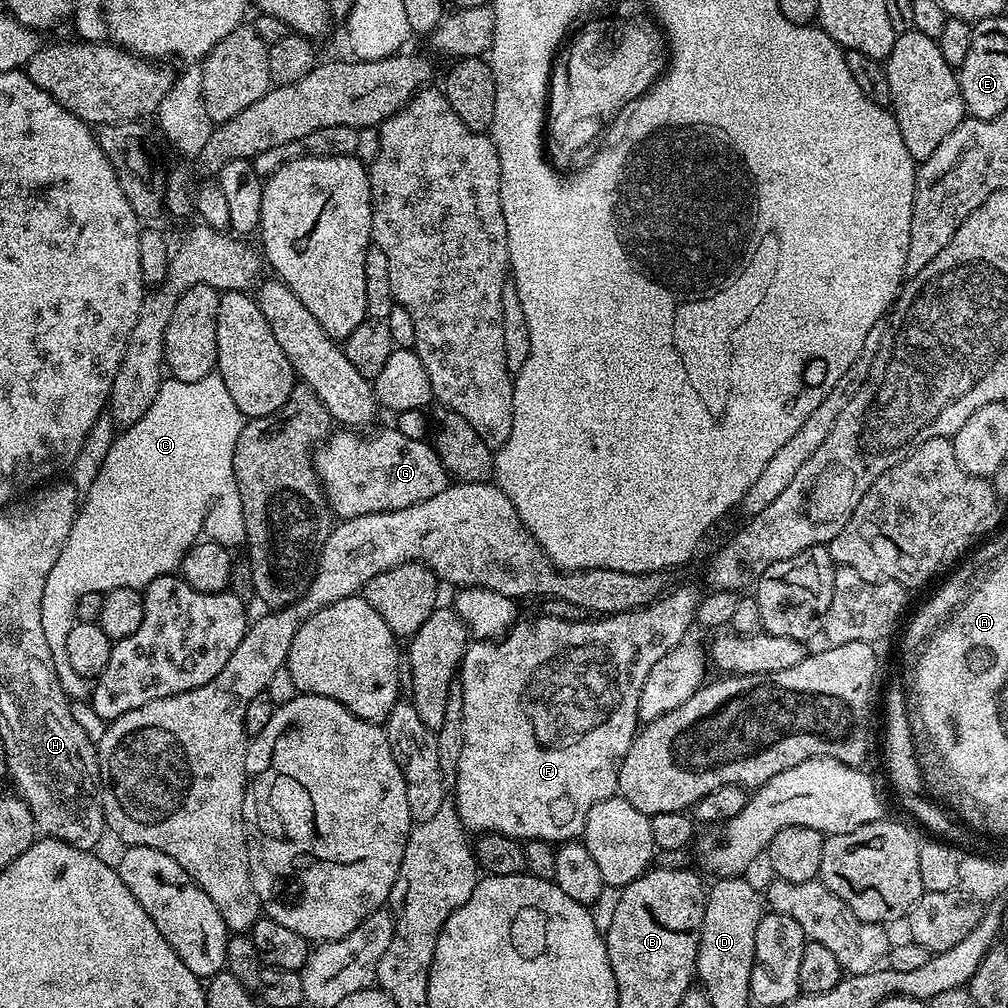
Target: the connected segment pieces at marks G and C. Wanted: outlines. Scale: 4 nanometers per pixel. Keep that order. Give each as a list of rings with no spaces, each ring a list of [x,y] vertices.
[[[388,426],[373,436],[364,436],[368,434],[361,434],[356,430],[336,431],[333,431],[314,452],[320,487],[323,488],[324,496],[332,508],[333,517],[349,520],[375,512],[406,510],[406,506],[426,502],[426,498],[434,498],[434,494],[442,494],[442,490],[448,488],[450,475],[427,439],[406,438],[406,434],[402,434],[395,426]]]
[[[218,374],[198,378],[198,382],[182,382],[171,378],[165,379],[158,390],[158,398],[154,398],[154,403],[138,422],[134,422],[129,428],[123,429],[119,433],[120,437],[112,444],[112,449],[104,456],[104,461],[100,464],[100,469],[96,472],[96,477],[92,480],[92,485],[88,488],[88,493],[83,493],[82,499],[78,504],[78,511],[70,534],[62,546],[62,554],[58,554],[58,562],[50,569],[50,574],[46,578],[46,586],[42,589],[42,634],[46,637],[46,646],[50,646],[50,658],[54,662],[54,670],[58,674],[58,682],[62,690],[67,694],[69,701],[91,701],[93,681],[87,676],[78,674],[74,671],[74,666],[70,666],[70,657],[66,655],[66,634],[78,622],[76,618],[76,607],[78,598],[82,594],[91,592],[109,592],[115,588],[139,588],[141,590],[148,587],[154,578],[171,576],[179,569],[182,558],[192,549],[193,544],[201,539],[200,531],[204,528],[204,523],[209,524],[207,535],[219,544],[223,544],[229,550],[236,550],[236,547],[245,543],[246,522],[242,518],[242,498],[238,494],[238,486],[234,478],[234,446],[238,442],[238,434],[242,434],[246,423],[245,416],[234,406],[234,398],[230,398],[230,390],[226,390],[226,382]]]

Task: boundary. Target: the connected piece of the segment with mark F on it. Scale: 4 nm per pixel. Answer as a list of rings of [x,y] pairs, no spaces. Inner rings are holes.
[[[676,588],[672,593],[661,595],[656,603],[647,608],[634,608],[631,612],[618,612],[614,616],[585,618],[582,620],[559,620],[553,616],[537,615],[537,620],[524,620],[512,625],[499,639],[474,640],[464,649],[464,660],[460,663],[458,682],[463,690],[463,746],[456,767],[454,803],[460,812],[460,821],[465,831],[483,834],[495,831],[519,840],[550,840],[553,842],[575,841],[584,835],[584,823],[591,810],[600,800],[609,800],[617,795],[620,764],[636,737],[641,723],[638,714],[638,694],[642,694],[642,682],[650,674],[650,666],[658,662],[671,648],[685,639],[688,627],[693,627],[696,608],[700,605],[701,593],[692,588]]]

